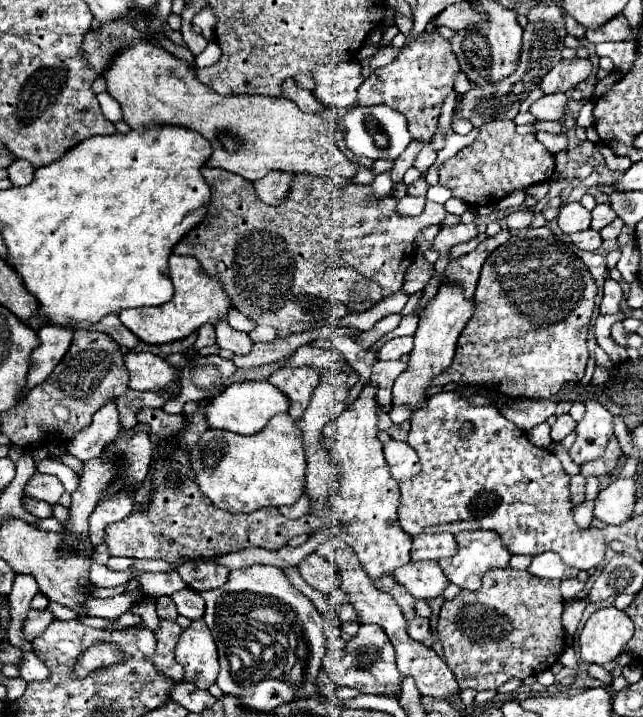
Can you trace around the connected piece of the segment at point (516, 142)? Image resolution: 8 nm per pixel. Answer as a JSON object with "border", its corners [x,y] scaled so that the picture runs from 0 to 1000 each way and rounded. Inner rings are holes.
{"border":[[[765,167],[747,179],[747,192],[719,206],[684,234],[684,257],[703,265],[731,287],[768,287],[799,265],[852,254],[862,243],[862,218],[834,195],[830,187],[802,187],[796,167]]]}

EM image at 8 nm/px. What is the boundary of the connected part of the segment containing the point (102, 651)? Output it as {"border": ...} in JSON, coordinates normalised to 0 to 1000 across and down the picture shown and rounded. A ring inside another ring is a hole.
{"border":[[[146,898],[121,923],[118,923],[118,940],[121,943],[137,943],[137,937],[168,929],[168,926],[180,926],[180,921],[187,921],[187,909],[180,909],[180,904],[174,904],[171,898]]]}

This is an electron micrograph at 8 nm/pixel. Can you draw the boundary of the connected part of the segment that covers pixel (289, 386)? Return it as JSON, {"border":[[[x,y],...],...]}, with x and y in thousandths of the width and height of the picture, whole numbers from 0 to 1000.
{"border":[[[485,510],[435,513],[435,516],[429,516],[417,527],[417,533],[426,536],[429,541],[435,541],[451,555],[451,572],[448,572],[448,577],[457,586],[463,586],[467,577],[473,577],[473,572],[482,563],[482,552],[485,552],[488,541],[498,533],[498,522]]]}

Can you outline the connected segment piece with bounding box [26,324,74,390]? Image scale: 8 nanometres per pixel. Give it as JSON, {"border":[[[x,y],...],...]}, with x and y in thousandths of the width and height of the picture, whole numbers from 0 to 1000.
{"border":[[[72,452],[68,457],[59,460],[62,483],[53,488],[53,497],[50,497],[50,513],[47,513],[40,536],[44,544],[75,527],[81,513],[106,491],[109,477],[112,477],[112,466],[115,463],[109,457],[81,455],[81,452]]]}

